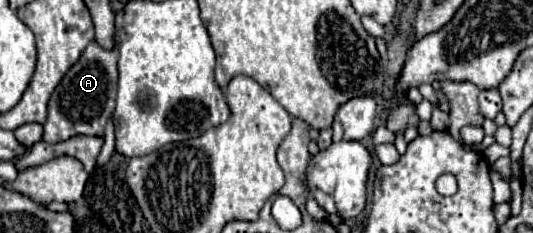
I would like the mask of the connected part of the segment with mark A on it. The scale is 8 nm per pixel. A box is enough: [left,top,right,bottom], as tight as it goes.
[43,41,117,143]

